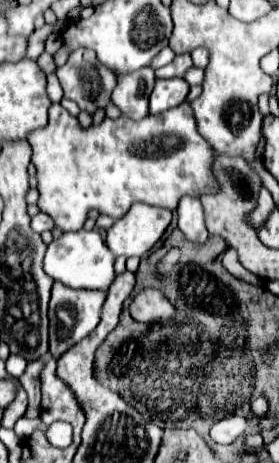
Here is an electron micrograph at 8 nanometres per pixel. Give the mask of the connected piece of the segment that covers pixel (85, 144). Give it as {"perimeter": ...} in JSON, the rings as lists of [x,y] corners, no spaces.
{"perimeter":[[[188,102],[158,116],[148,114],[142,118],[142,122],[120,116],[116,120],[104,118],[100,124],[92,124],[90,128],[82,128],[78,118],[70,116],[60,104],[52,104],[48,114],[48,124],[28,134],[27,140],[32,146],[32,163],[38,170],[38,208],[52,216],[56,226],[60,226],[64,232],[80,230],[86,214],[92,208],[118,220],[128,212],[134,202],[148,202],[154,206],[176,210],[182,196],[200,198],[200,194],[212,194],[220,190],[220,184],[212,174],[216,150],[196,130],[196,120]]]}

